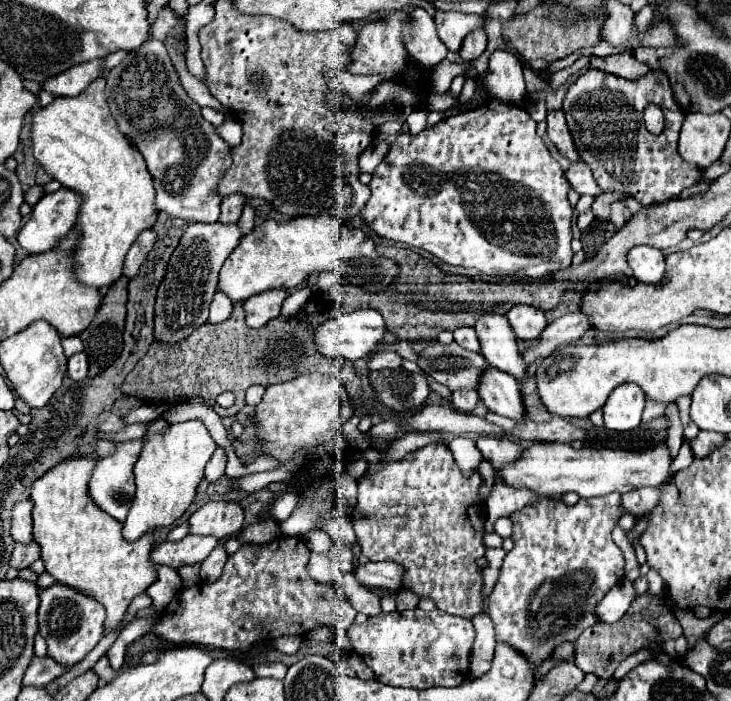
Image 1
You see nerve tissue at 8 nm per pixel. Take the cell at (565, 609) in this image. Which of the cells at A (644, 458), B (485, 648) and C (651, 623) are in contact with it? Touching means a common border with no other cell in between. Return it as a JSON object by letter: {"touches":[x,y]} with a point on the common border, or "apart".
{"A":{"touches":[602,495]},"B":{"touches":[493,624]},"C":{"touches":[585,630]}}

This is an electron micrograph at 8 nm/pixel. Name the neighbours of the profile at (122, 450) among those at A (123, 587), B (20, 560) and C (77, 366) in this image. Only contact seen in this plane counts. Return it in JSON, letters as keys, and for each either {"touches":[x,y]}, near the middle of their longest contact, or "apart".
{"A":{"touches":[94,502]},"B":"apart","C":"apart"}

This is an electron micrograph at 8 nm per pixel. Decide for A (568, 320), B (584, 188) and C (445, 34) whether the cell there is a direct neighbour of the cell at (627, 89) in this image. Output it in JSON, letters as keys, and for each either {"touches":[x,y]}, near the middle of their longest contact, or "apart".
{"A":"apart","B":{"touches":[593,174]},"C":"apart"}

